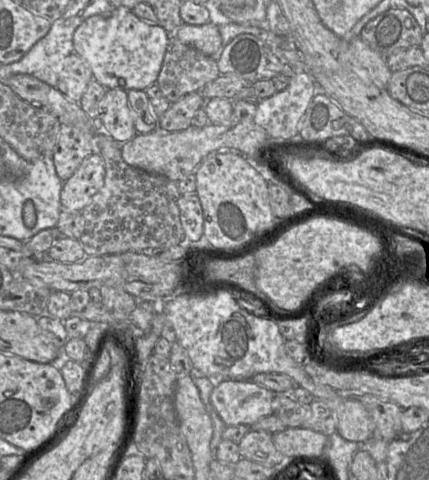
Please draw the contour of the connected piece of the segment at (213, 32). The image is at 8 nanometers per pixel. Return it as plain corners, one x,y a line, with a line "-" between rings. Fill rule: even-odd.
211,22
198,26
183,23
175,37
207,56
216,57
223,47
219,28

